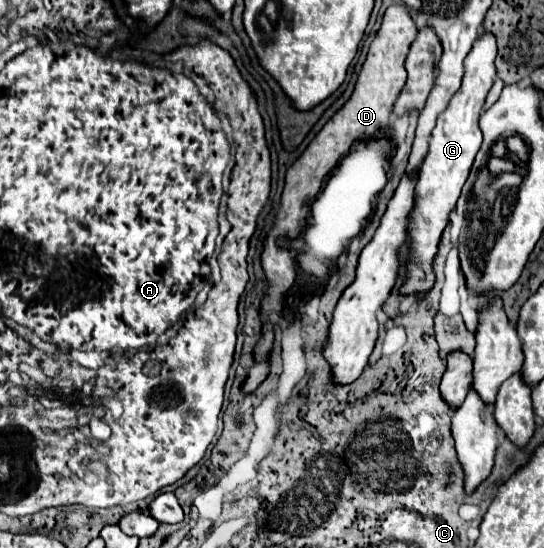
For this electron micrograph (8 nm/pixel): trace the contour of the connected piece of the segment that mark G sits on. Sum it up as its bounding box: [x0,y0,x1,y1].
[400,31,496,295]

